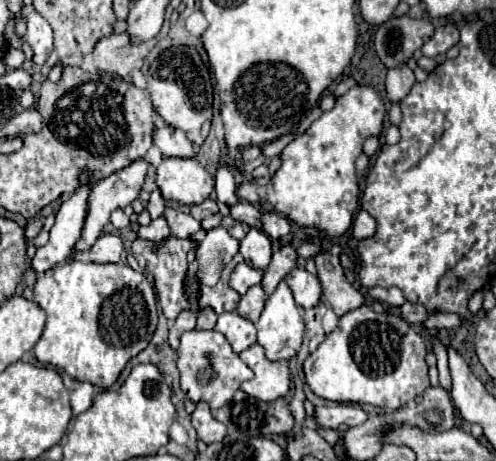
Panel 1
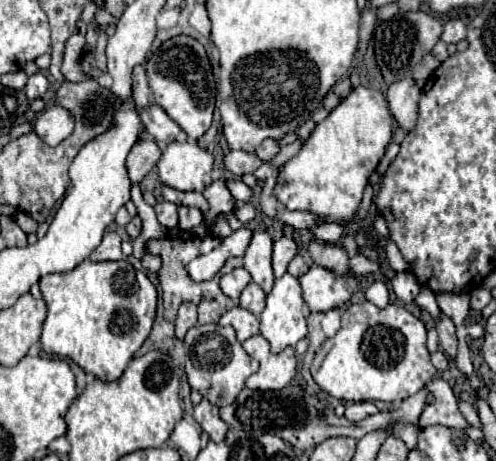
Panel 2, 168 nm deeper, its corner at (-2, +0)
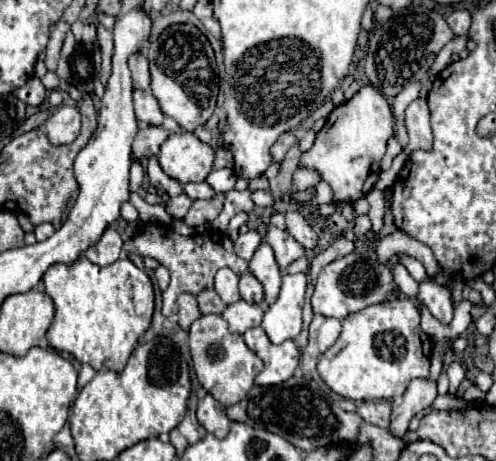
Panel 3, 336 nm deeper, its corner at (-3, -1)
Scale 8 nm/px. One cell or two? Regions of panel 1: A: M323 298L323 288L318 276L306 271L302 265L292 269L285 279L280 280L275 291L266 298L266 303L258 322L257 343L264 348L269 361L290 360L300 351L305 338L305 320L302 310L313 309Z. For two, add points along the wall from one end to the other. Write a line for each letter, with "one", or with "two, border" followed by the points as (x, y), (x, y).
A: two, border (285, 279), (294, 301), (302, 309)

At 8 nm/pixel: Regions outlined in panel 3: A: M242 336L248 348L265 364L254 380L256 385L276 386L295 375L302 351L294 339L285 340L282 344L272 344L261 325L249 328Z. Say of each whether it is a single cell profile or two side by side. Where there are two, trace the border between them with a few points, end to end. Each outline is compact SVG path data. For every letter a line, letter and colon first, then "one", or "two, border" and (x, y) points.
A: one

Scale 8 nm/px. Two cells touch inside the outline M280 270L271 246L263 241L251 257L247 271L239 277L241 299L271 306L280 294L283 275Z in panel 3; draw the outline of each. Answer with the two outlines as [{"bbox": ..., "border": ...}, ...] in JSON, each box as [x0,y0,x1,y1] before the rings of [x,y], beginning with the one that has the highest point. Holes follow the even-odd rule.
[{"bbox":[248,241,283,306],"border":[[[263,241],[251,257],[248,270],[253,273],[253,276],[261,282],[264,288],[265,306],[271,306],[279,297],[283,274],[275,261],[273,250],[267,242]]]},{"bbox":[239,269,265,306],"border":[[[248,269],[239,277],[239,295],[242,300],[265,306],[264,288]]]}]

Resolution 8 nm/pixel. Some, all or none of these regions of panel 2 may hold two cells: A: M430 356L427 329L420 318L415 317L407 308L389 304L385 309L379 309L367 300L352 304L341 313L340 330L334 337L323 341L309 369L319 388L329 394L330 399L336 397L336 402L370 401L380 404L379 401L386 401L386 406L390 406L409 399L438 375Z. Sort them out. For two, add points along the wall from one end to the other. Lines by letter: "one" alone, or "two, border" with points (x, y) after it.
A: one

